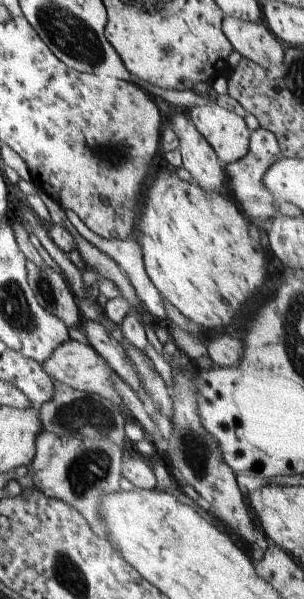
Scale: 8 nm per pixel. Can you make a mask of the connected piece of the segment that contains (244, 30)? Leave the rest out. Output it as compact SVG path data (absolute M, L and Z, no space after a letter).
M223 16L222 31L233 45L233 49L240 53L242 58L248 58L260 67L276 67L284 59L284 50L278 43L276 36L267 28L263 21L249 22L236 19L236 17Z

